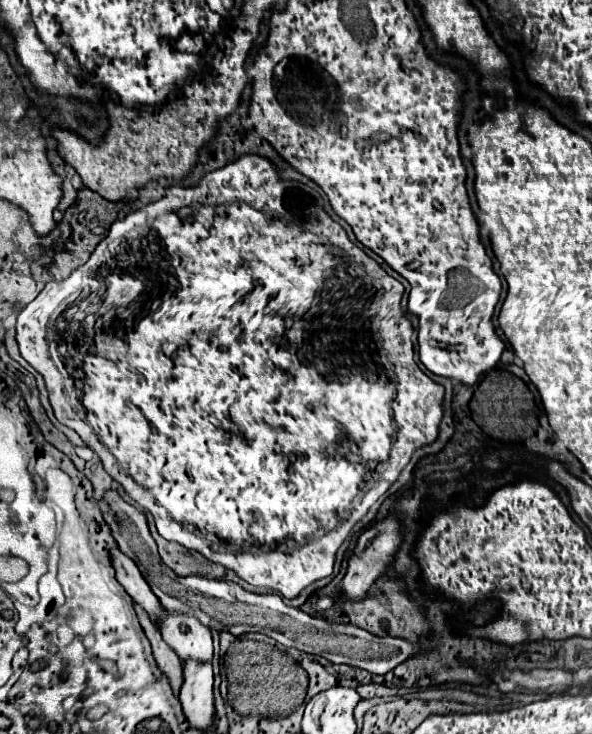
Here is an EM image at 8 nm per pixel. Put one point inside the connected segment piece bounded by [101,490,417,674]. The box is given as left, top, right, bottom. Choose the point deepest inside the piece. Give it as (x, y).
(220, 604)

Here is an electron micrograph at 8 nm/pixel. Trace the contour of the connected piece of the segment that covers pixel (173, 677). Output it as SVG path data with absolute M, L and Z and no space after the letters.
M135 604L135 610L137 610L137 616L139 616L139 622L145 630L145 636L149 638L151 646L153 646L153 656L157 660L157 666L161 668L161 672L169 678L169 684L173 688L173 694L179 696L179 688L183 684L183 662L175 656L175 652L171 652L171 648L167 648L167 644L163 642L161 638L161 632L159 628L155 628L155 624L151 624L149 616L143 612L143 608L139 608Z

